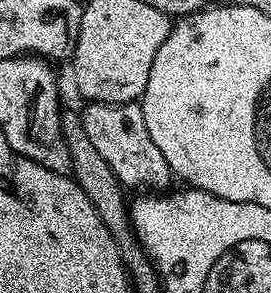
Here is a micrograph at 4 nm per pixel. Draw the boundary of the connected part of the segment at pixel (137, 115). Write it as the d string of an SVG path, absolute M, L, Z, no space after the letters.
M91 101L81 110L84 131L88 131L88 139L96 146L96 151L104 158L104 163L112 167L116 179L127 190L162 191L172 174L164 155L160 155L160 147L152 143L152 135L148 135L148 123L144 123L144 111L138 101L103 105L101 101Z

